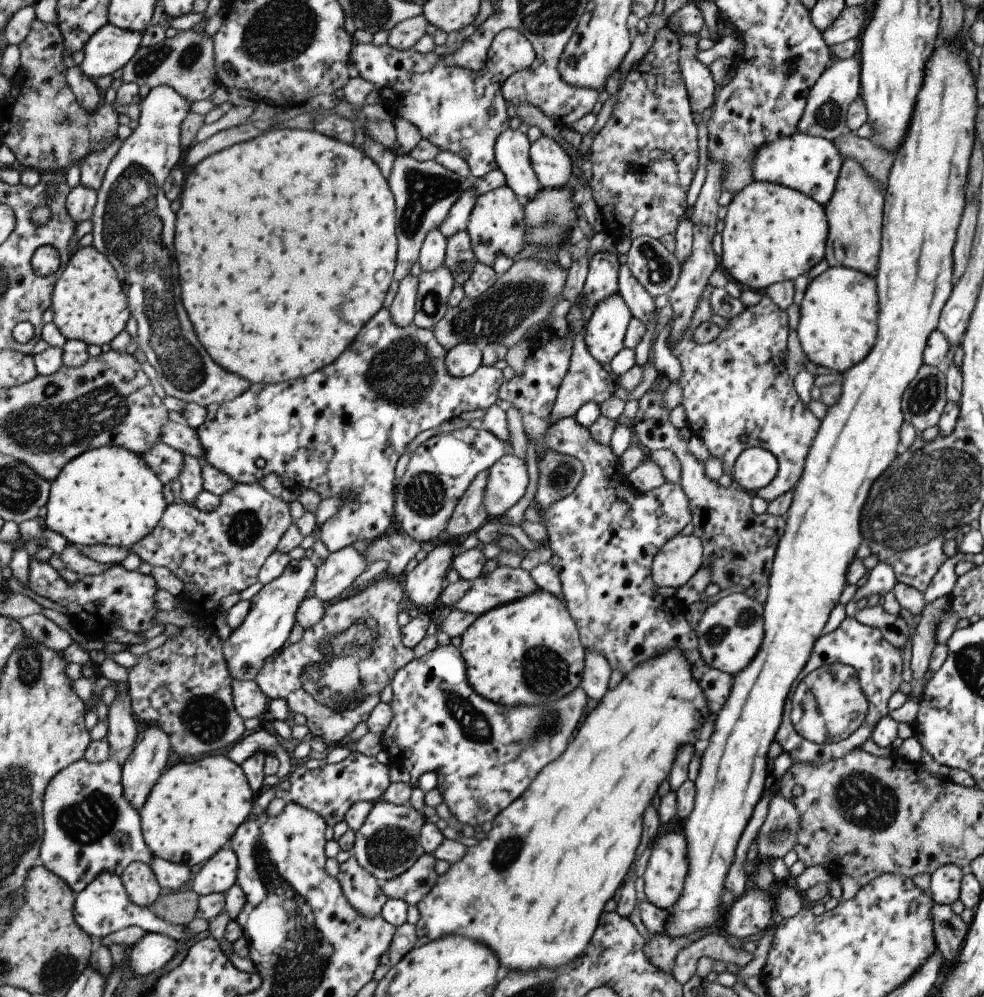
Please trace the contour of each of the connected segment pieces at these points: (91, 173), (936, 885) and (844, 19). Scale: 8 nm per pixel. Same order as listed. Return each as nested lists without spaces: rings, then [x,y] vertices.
[[[117,138],[113,139],[103,150],[98,150],[80,160],[82,183],[97,190],[100,187],[104,172],[111,158],[115,156],[121,145]]]
[[[954,864],[943,865],[930,874],[928,895],[938,905],[950,905],[958,898],[964,870]]]
[[[861,6],[845,7],[828,27],[825,27],[820,33],[824,43],[830,47],[835,44],[841,44],[849,38],[859,37],[863,26],[863,12]]]

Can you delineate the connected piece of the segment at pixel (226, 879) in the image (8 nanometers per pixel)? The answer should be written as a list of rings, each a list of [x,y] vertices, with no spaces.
[[[225,847],[210,856],[192,876],[192,891],[200,896],[224,893],[236,882],[237,863],[234,852]]]

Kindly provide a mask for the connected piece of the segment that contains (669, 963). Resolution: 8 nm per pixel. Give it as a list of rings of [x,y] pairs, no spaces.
[[[652,935],[651,940],[644,941],[643,954],[654,968],[670,974],[676,954],[687,944],[689,936]]]

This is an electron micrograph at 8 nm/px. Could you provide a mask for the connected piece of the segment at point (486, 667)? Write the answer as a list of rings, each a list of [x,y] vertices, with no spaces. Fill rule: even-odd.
[[[537,588],[523,598],[492,608],[477,618],[460,636],[458,649],[464,662],[467,684],[484,699],[504,707],[549,704],[580,686],[584,648],[577,627],[563,601]]]

